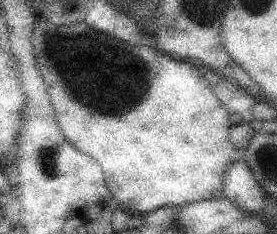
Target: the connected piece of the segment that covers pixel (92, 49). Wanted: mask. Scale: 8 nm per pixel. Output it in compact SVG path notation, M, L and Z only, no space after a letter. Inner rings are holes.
M37 16L37 24L33 28L33 36L31 36L31 44L33 44L33 60L37 64L37 70L47 86L47 94L49 94L49 102L53 106L53 112L57 116L57 124L65 136L65 140L69 144L73 144L77 150L85 152L87 156L91 156L103 170L105 174L105 184L109 188L111 198L117 202L117 206L129 214L151 214L155 210L173 206L173 208L185 208L193 202L201 202L201 200L215 200L217 196L221 196L223 186L225 186L225 176L227 176L227 168L237 162L241 158L237 146L233 146L231 142L231 130L233 124L229 120L231 110L227 110L219 96L213 92L213 88L205 82L203 78L203 70L201 66L193 64L193 62L185 62L179 60L175 56L167 56L163 52L151 50L151 48L143 48L143 46L129 46L123 44L117 38L111 38L107 34L97 32L95 28L87 26L85 22L79 22L75 26L53 26L47 22L45 16Z

